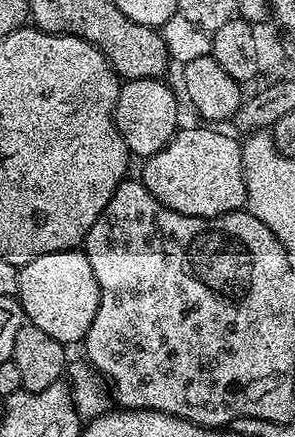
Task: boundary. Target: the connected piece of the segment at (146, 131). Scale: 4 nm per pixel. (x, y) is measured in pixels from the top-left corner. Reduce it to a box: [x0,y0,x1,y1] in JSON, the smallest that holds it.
[115,78,179,158]

